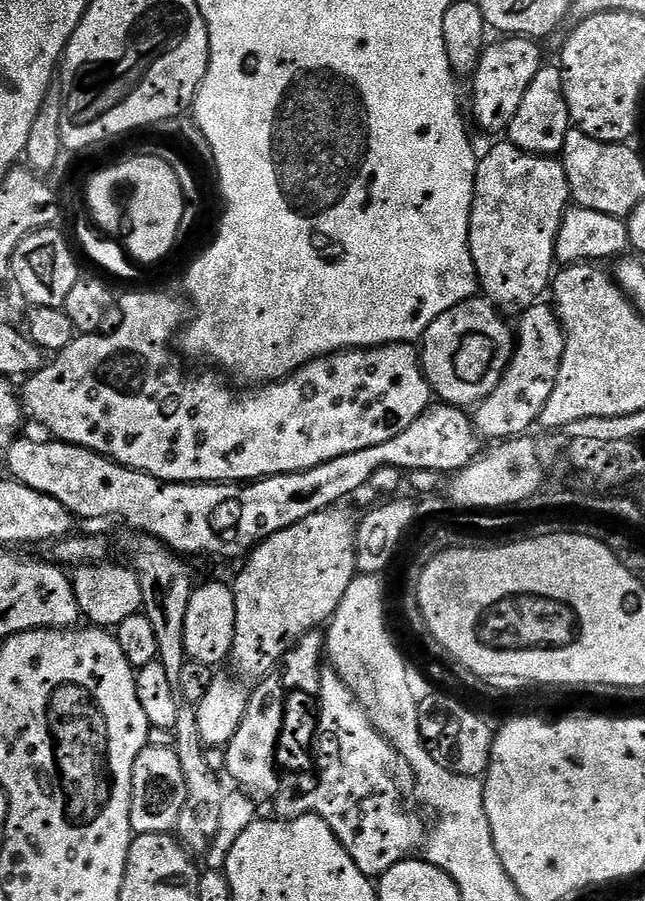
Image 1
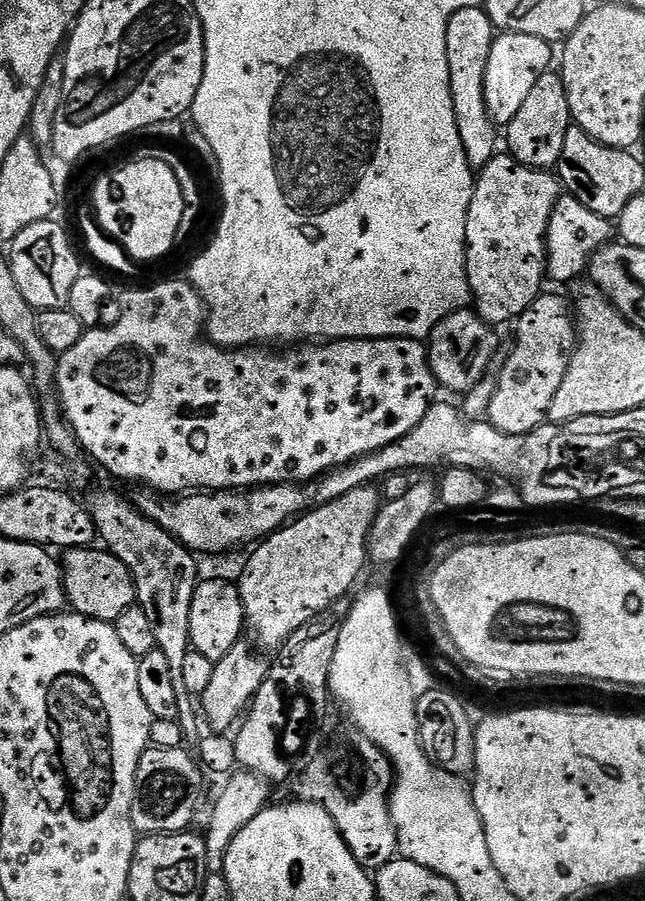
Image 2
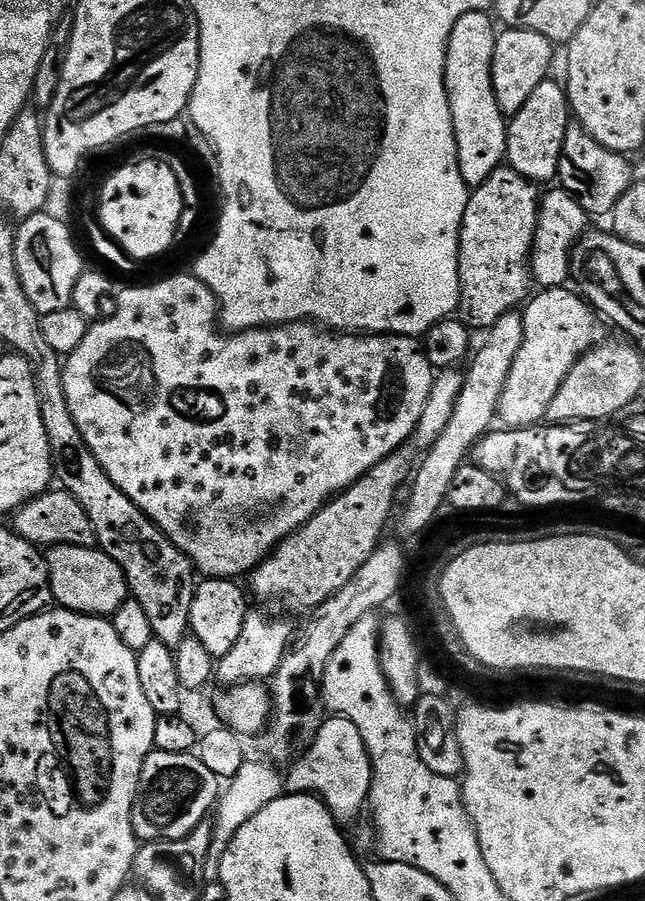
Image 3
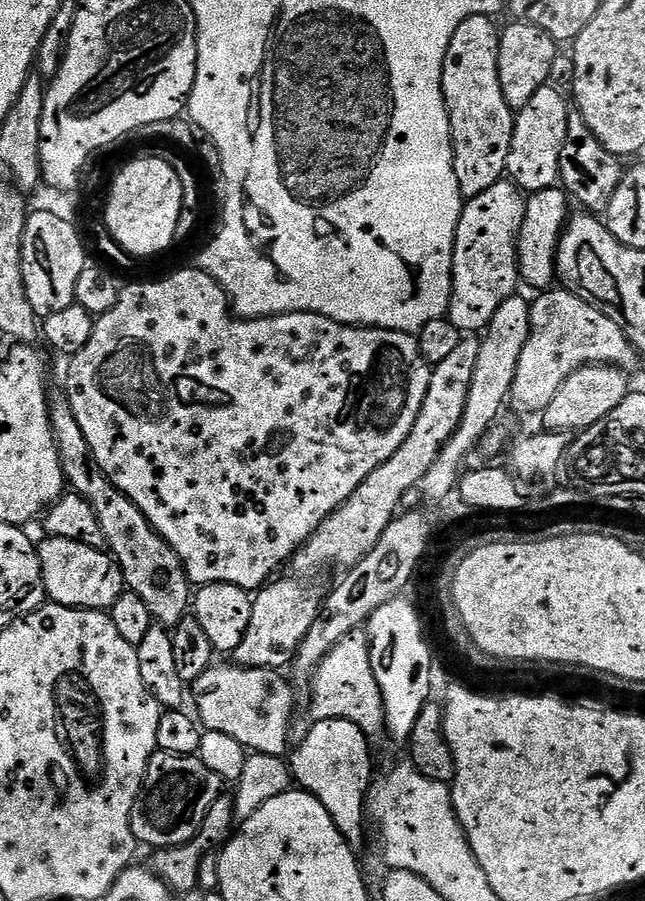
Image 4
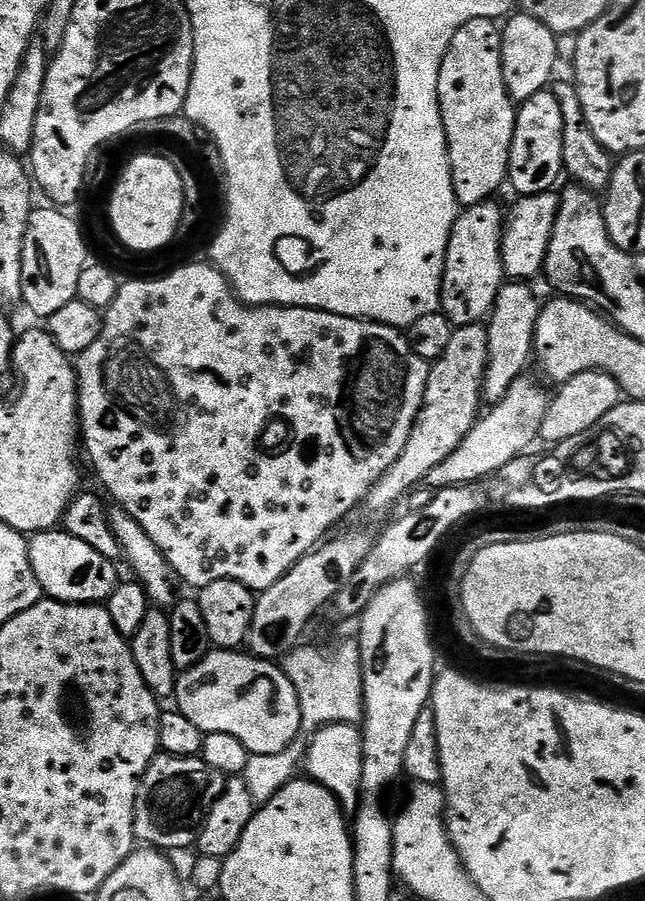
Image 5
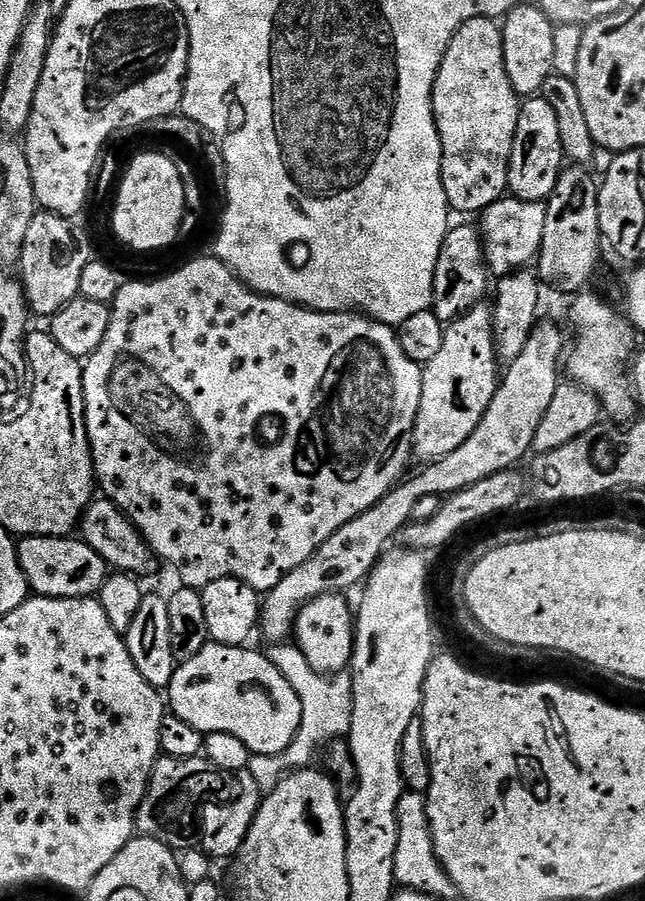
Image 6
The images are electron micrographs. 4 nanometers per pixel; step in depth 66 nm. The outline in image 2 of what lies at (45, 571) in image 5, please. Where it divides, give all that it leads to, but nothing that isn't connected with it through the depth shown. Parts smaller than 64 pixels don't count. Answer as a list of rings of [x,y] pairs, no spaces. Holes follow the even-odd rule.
[[[89,546],[67,549],[63,556],[64,598],[67,607],[77,616],[114,622],[136,604],[134,578],[130,578],[130,570],[126,570],[112,552]]]

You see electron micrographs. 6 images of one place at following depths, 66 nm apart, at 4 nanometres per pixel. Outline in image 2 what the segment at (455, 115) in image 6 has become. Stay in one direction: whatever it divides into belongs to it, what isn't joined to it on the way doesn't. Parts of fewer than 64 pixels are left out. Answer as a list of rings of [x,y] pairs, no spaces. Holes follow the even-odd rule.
[[[483,7],[458,10],[446,26],[446,58],[450,70],[450,94],[454,98],[454,114],[458,134],[466,150],[468,164],[479,170],[497,155],[496,132],[486,106],[486,62],[490,62],[490,46],[496,40],[498,29]]]

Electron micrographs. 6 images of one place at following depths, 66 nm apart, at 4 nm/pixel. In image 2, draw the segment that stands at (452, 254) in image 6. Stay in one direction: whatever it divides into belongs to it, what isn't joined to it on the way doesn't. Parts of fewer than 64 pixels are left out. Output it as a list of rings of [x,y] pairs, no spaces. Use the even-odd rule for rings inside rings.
[[[497,154],[490,162],[486,162],[484,168],[479,169],[472,185],[472,197],[470,198],[470,210],[466,214],[466,274],[472,291],[471,303],[474,310],[486,323],[493,326],[500,324],[511,325],[520,319],[521,314],[542,295],[540,288],[546,281],[546,269],[548,266],[548,227],[550,226],[550,214],[554,214],[554,206],[559,202],[562,195],[562,185],[551,171],[542,168],[531,168],[522,162],[518,162],[510,154]]]

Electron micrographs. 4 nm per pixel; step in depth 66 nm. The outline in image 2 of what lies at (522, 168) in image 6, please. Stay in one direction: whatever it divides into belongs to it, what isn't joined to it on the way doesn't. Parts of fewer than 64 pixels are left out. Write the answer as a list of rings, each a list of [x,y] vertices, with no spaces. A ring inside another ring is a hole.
[[[549,70],[538,78],[538,83],[530,90],[526,102],[518,110],[518,114],[507,124],[507,151],[518,162],[531,168],[552,170],[562,158],[562,146],[566,142],[566,130],[574,127],[570,114],[570,102],[566,98],[566,86],[559,71]]]

